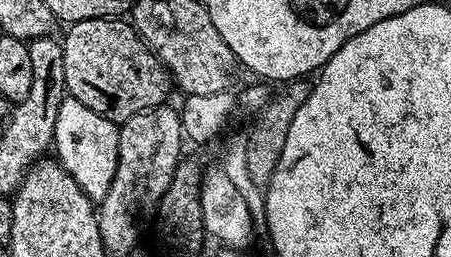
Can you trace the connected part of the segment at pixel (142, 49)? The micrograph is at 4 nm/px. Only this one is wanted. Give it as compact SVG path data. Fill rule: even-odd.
M100 17L72 22L63 36L63 75L68 96L99 115L123 123L137 113L170 99L171 78L159 60L125 19Z

